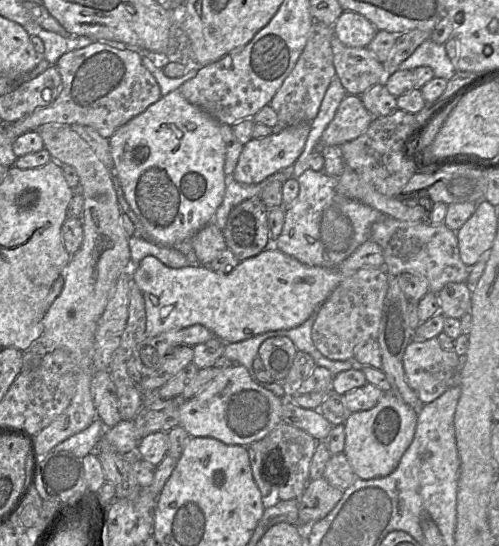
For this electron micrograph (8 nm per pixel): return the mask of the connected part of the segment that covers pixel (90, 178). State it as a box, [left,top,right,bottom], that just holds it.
[32,124,130,456]

